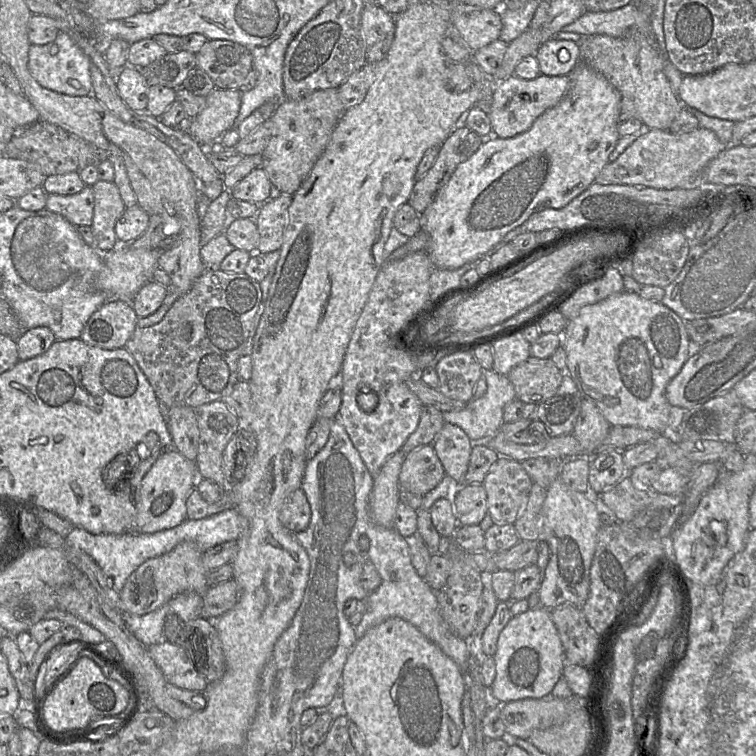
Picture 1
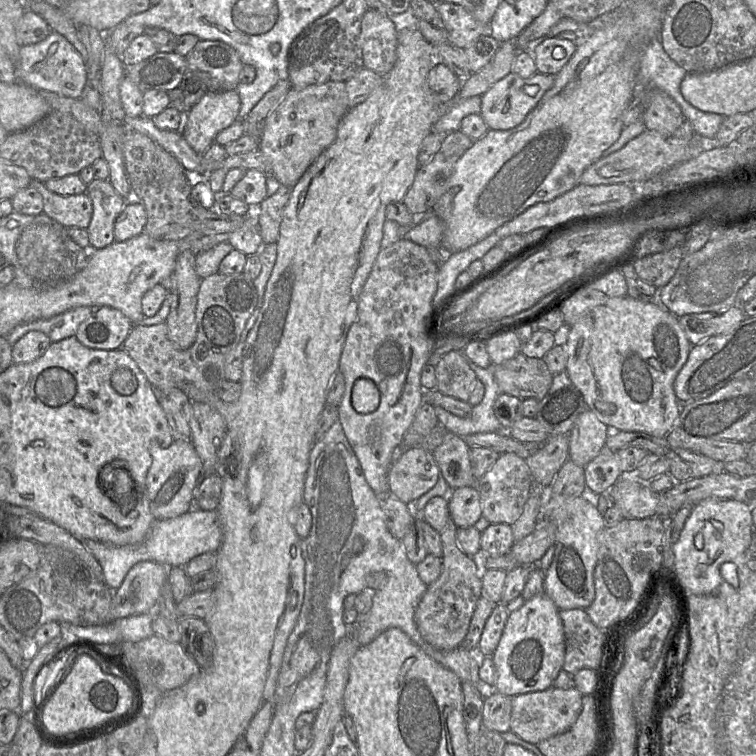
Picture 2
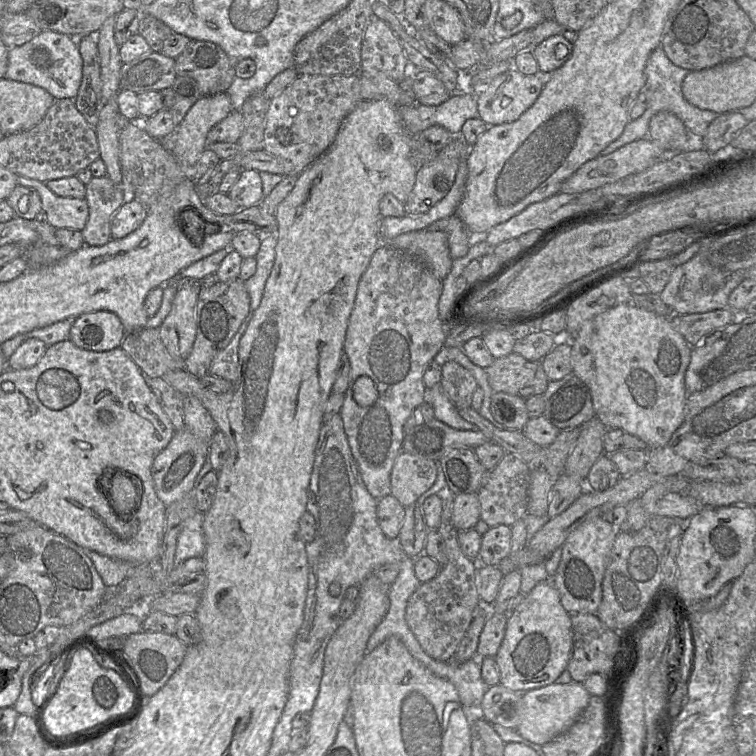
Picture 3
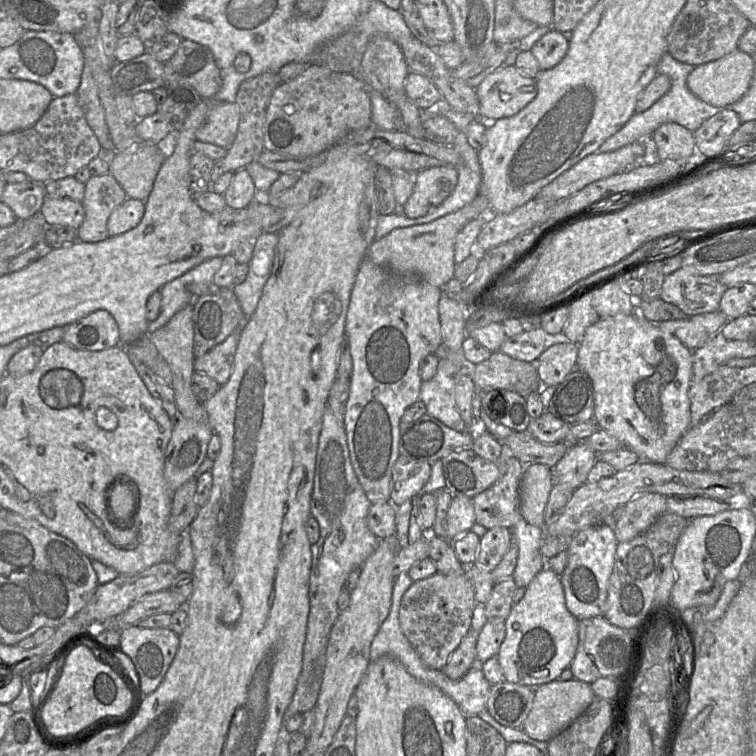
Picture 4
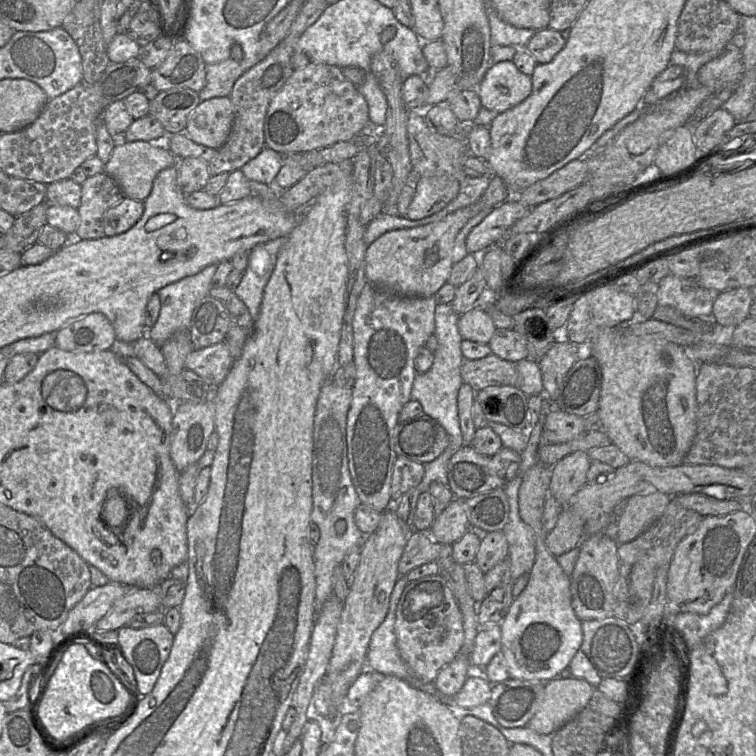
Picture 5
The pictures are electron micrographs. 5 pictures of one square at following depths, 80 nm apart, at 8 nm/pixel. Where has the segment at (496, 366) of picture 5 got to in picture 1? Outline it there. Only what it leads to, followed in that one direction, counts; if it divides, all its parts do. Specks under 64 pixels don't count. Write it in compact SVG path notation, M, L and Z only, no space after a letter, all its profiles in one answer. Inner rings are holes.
M529 356L513 367L507 378L514 386L517 399L523 403L540 404L557 393L563 374L550 357Z

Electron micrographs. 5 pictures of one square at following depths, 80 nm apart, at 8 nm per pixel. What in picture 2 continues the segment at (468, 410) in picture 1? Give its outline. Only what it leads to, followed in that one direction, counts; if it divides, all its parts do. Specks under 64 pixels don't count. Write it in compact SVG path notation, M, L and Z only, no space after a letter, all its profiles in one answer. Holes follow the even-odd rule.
M464 351L462 354L485 386L484 398L478 405L472 407L471 415L466 418L456 416L440 406L434 406L440 425L445 430L462 437L476 433L504 432L494 413L495 400L502 394L502 391L495 381L492 369L481 368L468 359Z

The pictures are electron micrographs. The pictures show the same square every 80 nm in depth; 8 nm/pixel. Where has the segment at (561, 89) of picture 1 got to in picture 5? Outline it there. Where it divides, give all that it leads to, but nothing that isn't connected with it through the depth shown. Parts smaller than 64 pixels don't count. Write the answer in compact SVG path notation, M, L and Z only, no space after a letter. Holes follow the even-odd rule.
M512 60L492 63L477 92L482 107L500 114L531 94L531 76L522 73Z

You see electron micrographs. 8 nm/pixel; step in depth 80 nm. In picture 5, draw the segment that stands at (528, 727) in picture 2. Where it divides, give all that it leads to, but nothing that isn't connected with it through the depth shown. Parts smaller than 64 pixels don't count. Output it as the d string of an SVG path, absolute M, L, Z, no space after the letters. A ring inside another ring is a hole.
M577 678L551 679L543 701L528 723L539 734L553 734L577 716L588 704L594 687Z

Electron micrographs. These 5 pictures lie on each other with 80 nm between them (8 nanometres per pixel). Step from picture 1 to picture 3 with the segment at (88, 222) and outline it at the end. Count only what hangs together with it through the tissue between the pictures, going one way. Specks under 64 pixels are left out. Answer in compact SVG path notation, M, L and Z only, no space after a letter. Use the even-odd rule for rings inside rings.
M18 176L18 186L34 188L40 195L43 215L49 225L82 231L89 217L86 199L61 197L53 193L45 183Z

